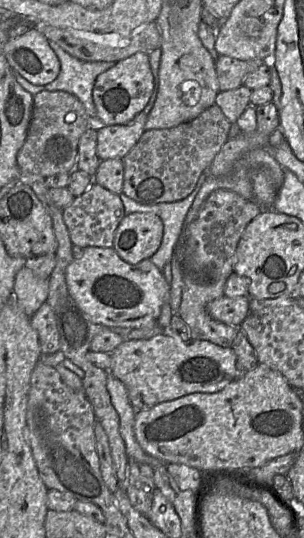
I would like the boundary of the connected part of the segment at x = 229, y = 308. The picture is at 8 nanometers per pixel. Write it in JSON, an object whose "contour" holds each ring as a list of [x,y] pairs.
{"contour":[[[223,295],[207,305],[207,312],[216,321],[240,327],[248,313],[249,301],[249,296]]]}

